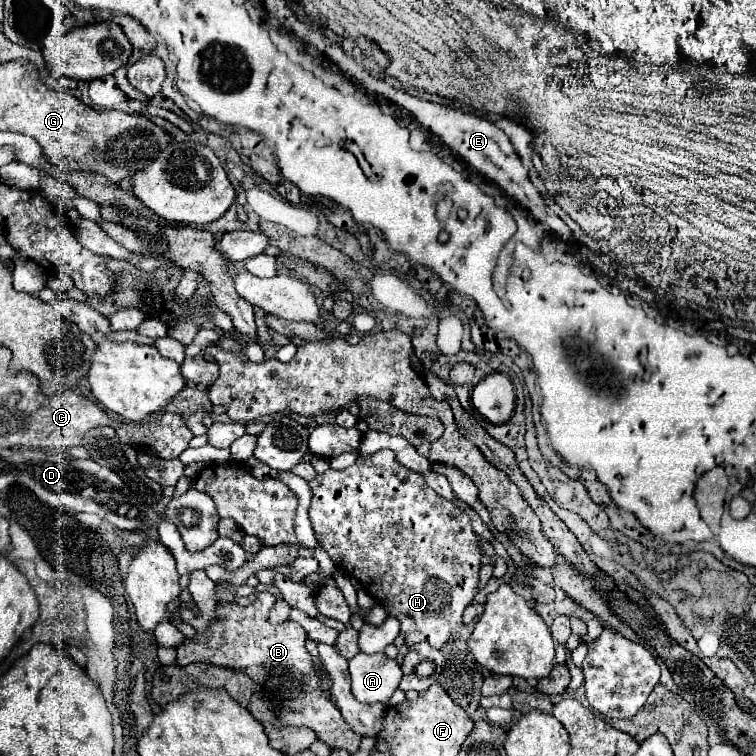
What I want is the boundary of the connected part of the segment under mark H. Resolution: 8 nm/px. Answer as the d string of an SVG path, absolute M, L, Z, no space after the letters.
M390 450L358 456L356 464L346 470L330 468L310 482L310 490L312 502L308 516L316 540L336 568L348 578L356 578L378 604L390 608L390 616L400 620L400 632L406 636L406 644L428 642L434 648L442 648L452 636L452 630L462 622L464 608L478 592L482 550L468 516L438 496L418 472L398 464Z

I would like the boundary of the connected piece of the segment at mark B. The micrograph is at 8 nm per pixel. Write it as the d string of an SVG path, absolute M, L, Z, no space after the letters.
M260 592L258 598L254 600L254 604L250 604L250 606L220 604L216 608L216 614L224 614L224 616L214 618L212 628L208 628L204 632L196 632L192 638L184 638L184 642L180 646L176 646L176 664L188 666L188 664L194 664L194 662L206 662L206 664L214 664L214 666L222 666L222 668L240 670L248 678L256 680L256 684L260 684L262 688L268 688L268 696L272 696L272 700L280 700L282 706L280 706L280 710L276 710L276 720L280 724L284 724L284 726L306 726L306 728L314 730L316 736L322 742L326 742L332 750L344 748L350 754L356 754L362 736L352 732L352 728L342 718L340 710L332 704L332 700L320 688L320 672L316 670L312 656L306 650L306 640L308 640L306 630L292 620L286 620L282 624L270 624L268 616L270 616L270 608L274 608L274 602L276 602L276 598L270 592Z

